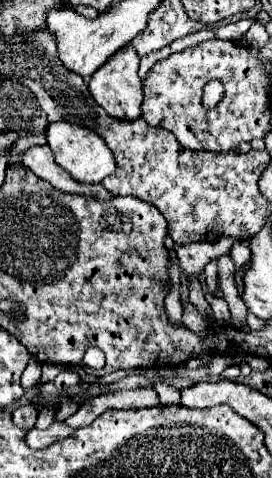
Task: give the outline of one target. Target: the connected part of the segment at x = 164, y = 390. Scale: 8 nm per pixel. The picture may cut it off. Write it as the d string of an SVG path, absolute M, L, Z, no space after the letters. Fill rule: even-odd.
M160 382L154 388L160 396L160 404L178 404L180 402L180 390L176 386L170 386L168 382Z

